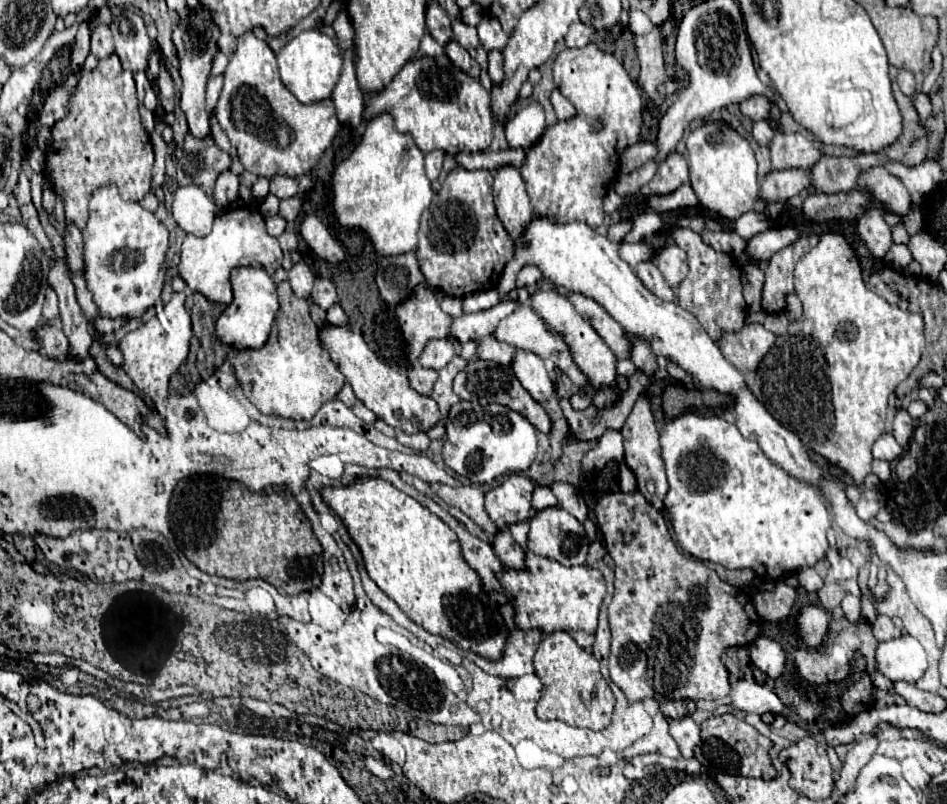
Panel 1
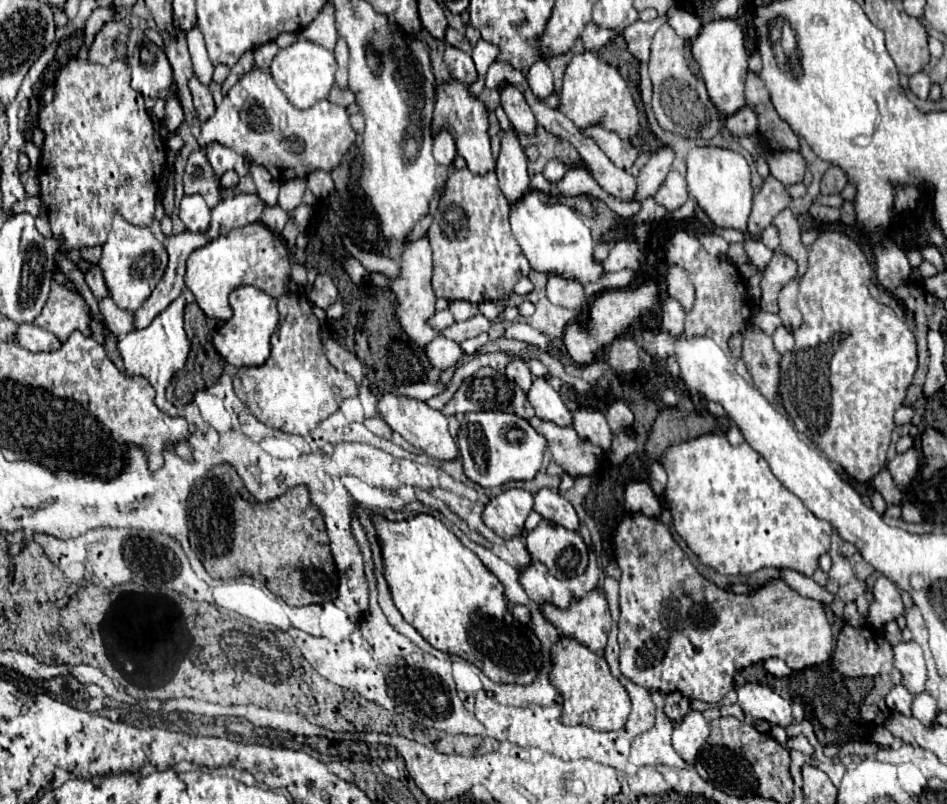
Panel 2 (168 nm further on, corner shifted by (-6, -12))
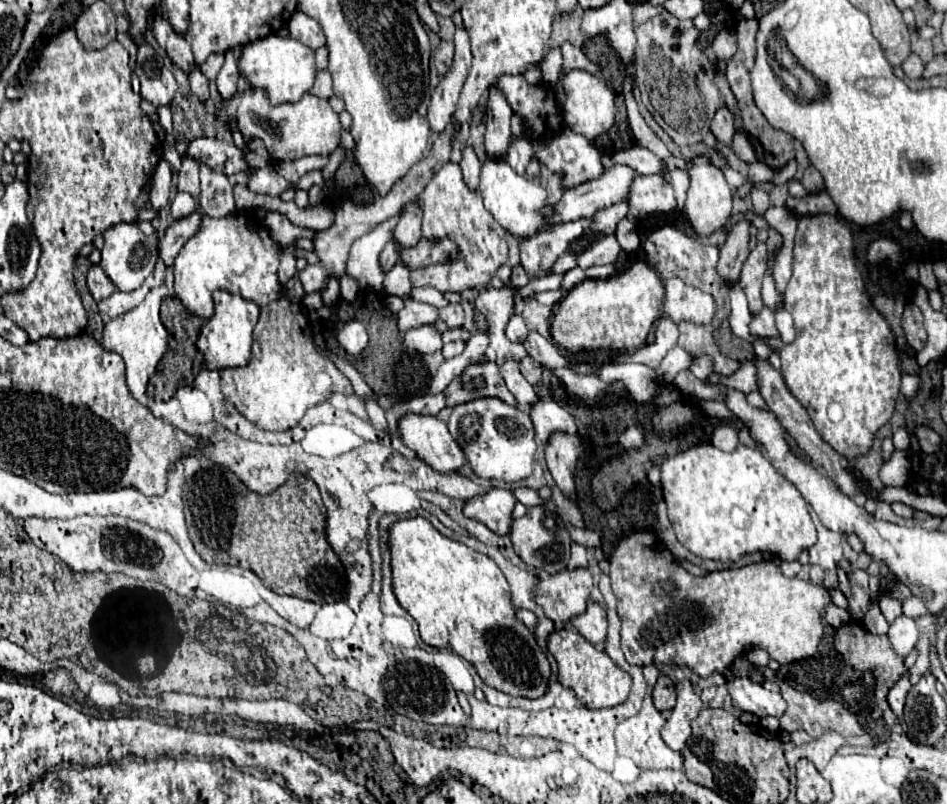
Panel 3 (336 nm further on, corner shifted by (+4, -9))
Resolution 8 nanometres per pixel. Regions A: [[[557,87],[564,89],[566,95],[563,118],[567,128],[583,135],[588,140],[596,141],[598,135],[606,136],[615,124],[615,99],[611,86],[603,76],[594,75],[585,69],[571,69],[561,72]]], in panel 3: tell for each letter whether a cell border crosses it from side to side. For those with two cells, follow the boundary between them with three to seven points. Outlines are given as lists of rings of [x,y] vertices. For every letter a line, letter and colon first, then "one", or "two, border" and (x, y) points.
A: one

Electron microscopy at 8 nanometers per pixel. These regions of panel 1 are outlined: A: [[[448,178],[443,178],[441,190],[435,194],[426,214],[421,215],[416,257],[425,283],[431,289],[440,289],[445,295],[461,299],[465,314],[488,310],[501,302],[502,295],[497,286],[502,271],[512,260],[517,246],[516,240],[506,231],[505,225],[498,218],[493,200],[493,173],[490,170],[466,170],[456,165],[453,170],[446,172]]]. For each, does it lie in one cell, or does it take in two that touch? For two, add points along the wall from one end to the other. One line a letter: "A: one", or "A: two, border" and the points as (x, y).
A: two, border (496, 289), (490, 288), (488, 290), (476, 291), (461, 299)

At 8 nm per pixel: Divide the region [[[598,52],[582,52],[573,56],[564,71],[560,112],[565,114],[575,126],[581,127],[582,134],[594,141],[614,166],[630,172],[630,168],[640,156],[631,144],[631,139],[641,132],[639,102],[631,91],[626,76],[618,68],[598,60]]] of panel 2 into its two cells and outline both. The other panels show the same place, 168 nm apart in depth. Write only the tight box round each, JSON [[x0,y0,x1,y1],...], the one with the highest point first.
[[560,52,641,141],[581,125,640,172]]

